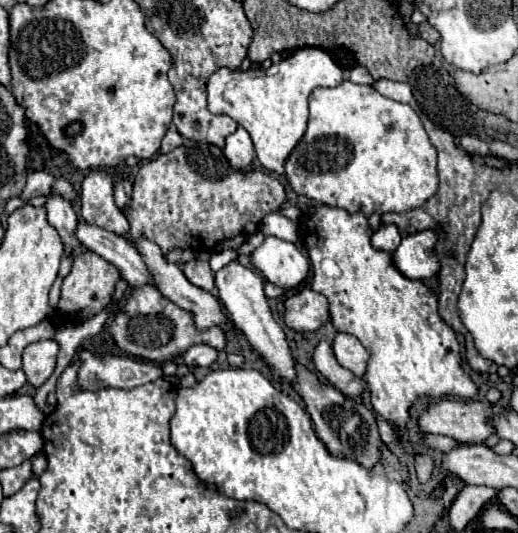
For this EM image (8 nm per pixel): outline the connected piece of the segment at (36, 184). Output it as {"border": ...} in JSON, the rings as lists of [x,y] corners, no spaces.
{"border":[[[31,172],[27,176],[27,184],[23,188],[21,198],[29,200],[29,198],[35,198],[35,196],[49,196],[53,182],[55,182],[53,176],[47,174],[47,172]]]}

